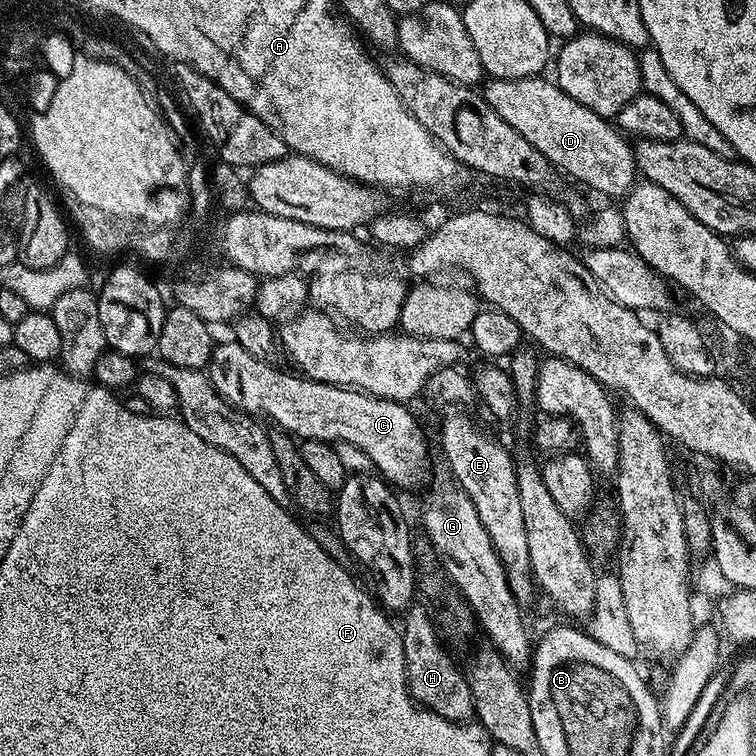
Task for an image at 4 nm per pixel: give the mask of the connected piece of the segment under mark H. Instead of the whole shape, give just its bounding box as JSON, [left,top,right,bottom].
[402,602,476,722]

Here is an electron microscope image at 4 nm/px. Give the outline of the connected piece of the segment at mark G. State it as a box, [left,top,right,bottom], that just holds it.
[424,486,533,669]

